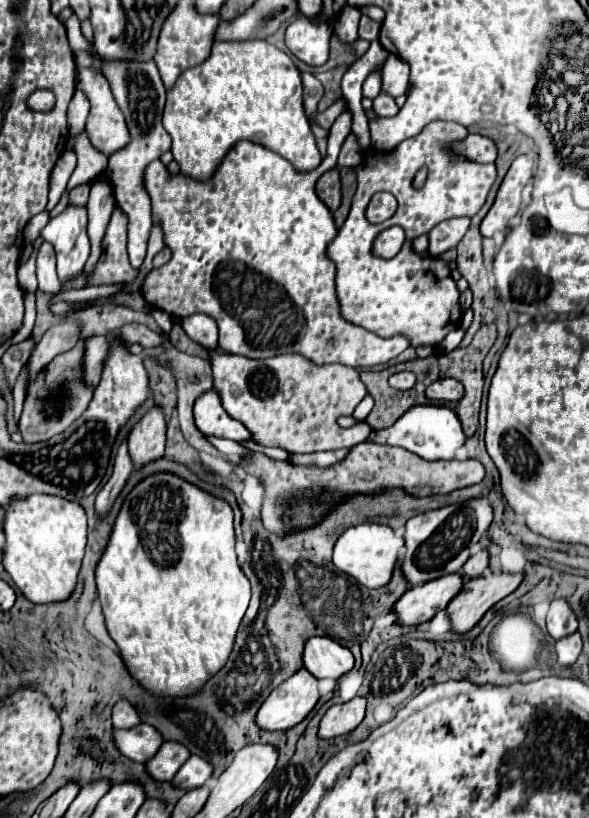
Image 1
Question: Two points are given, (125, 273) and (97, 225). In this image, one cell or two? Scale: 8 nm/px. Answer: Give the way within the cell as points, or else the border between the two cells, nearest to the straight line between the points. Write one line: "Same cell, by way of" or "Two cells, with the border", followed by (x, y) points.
Two cells, with the border (89, 278), (92, 276), (93, 271), (96, 270), (97, 263), (100, 262), (102, 242), (104, 242), (107, 227), (116, 206)

